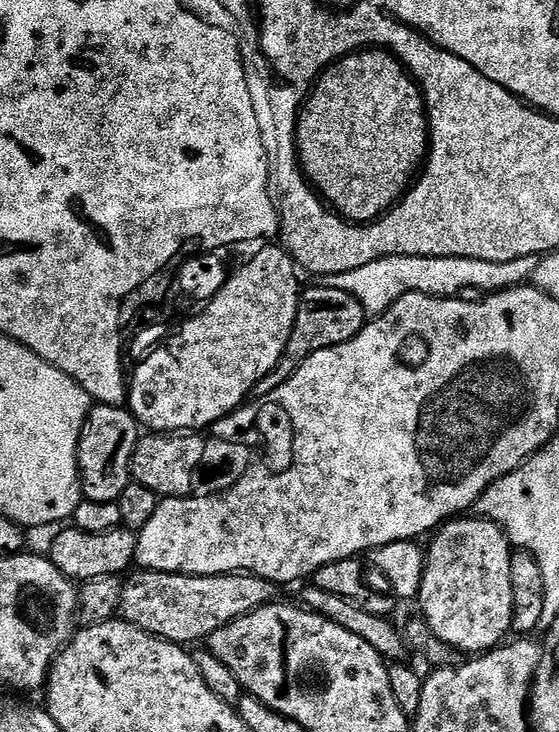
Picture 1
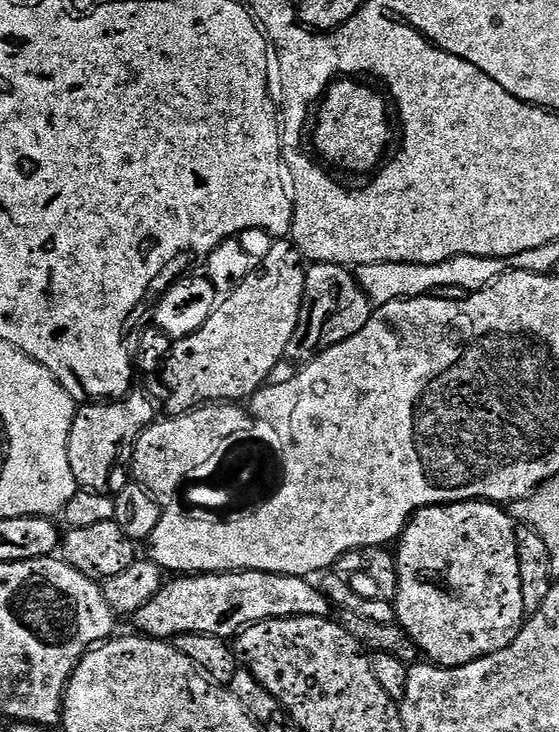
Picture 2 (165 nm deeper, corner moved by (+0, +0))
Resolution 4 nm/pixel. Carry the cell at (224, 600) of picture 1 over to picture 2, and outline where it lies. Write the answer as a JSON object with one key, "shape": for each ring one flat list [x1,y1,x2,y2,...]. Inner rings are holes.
{"shape":[[202,572,180,574,161,583,158,594,136,611,135,631,153,640,175,641,182,634,235,637,263,620,291,616,331,617,334,605,311,579,273,572]]}

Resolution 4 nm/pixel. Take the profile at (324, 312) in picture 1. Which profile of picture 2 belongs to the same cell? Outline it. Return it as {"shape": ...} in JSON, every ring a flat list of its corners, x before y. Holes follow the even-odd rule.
{"shape":[[312,264,304,273,304,297,302,298,302,310,298,318,298,326,294,330,294,338,290,338,290,346,286,346,284,359,278,362,278,366,274,366,274,370,270,370,267,384,282,386,282,382,290,382,290,378,294,378,297,374,297,366,307,364,308,361,326,351,330,346,338,346,338,342,346,342,346,338,358,334,358,330,362,330,362,326,366,326,366,322,372,317,373,311,372,301,360,289,355,275,345,265]]}

